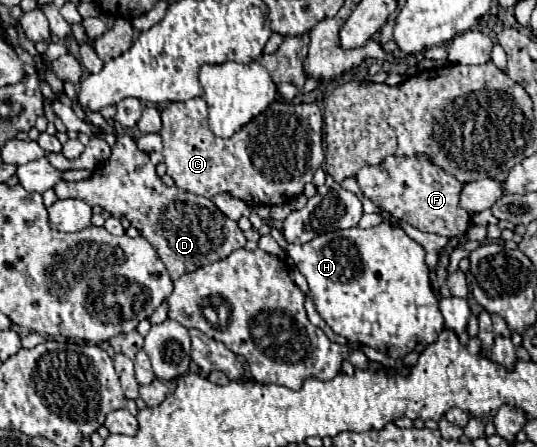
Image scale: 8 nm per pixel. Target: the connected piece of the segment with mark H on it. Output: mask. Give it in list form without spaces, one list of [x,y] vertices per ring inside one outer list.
[[[381,222],[367,230],[335,230],[319,234],[307,244],[287,244],[273,223],[270,224],[270,234],[280,246],[283,246],[283,250],[287,250],[299,272],[307,278],[311,290],[309,296],[315,304],[315,310],[331,326],[335,334],[359,342],[361,346],[385,352],[389,354],[389,358],[397,360],[409,352],[421,354],[429,344],[437,340],[439,332],[443,330],[443,316],[439,312],[437,298],[431,290],[429,266],[425,264],[425,248],[411,240],[399,226]]]

